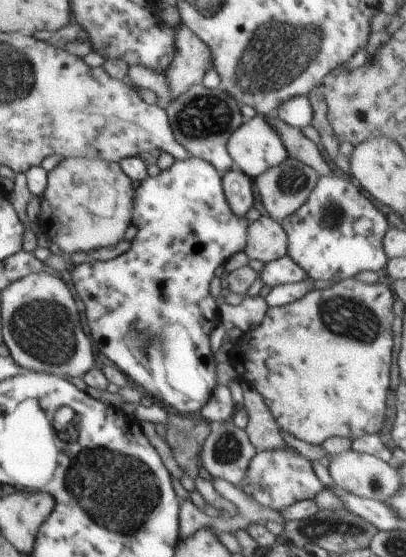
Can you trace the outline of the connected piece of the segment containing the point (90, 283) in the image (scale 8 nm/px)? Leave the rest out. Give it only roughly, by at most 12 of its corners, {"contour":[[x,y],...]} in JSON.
{"contour":[[177,160],[131,248],[73,265],[97,349],[194,414],[217,383],[217,267],[247,218]]}

